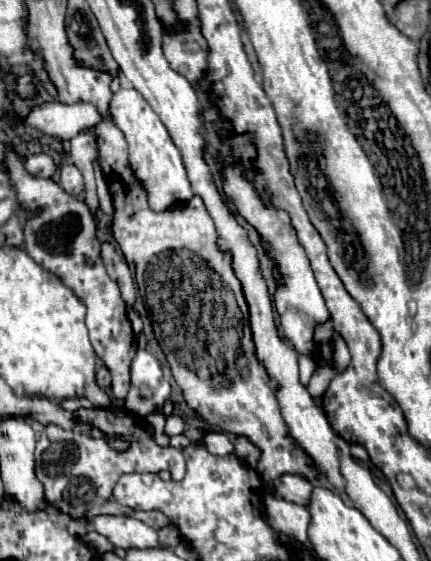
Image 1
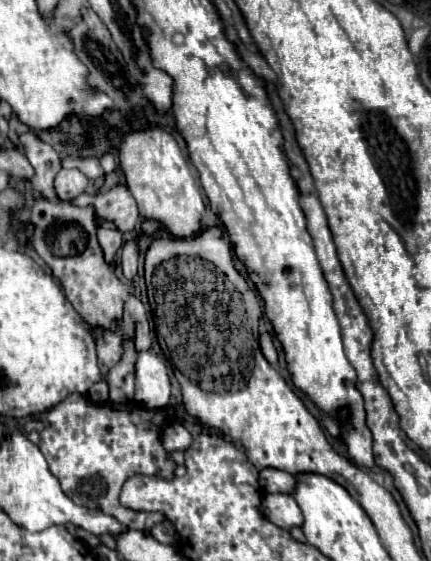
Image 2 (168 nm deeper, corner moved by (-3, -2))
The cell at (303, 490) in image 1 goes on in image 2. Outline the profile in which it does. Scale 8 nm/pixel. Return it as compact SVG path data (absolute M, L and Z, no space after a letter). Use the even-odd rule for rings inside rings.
M265 468L259 474L259 482L265 492L283 492L291 494L291 486L295 486L295 478L285 472L285 470L275 470L275 468Z

